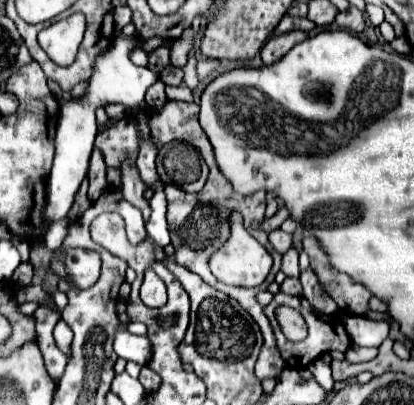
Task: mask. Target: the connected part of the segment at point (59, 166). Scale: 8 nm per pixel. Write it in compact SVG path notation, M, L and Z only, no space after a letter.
M120 32L114 34L114 40L108 48L108 52L102 52L96 56L92 64L92 76L88 78L84 94L76 98L68 98L62 104L59 112L56 135L54 140L55 154L54 166L48 176L48 208L46 216L50 222L56 222L60 218L68 216L68 210L74 202L74 196L86 178L88 172L88 160L94 148L94 138L98 132L96 126L96 108L106 104L122 104L126 108L136 108L144 102L144 94L150 84L154 84L154 72L148 68L140 68L130 60L130 52L138 48L134 38L120 36Z

